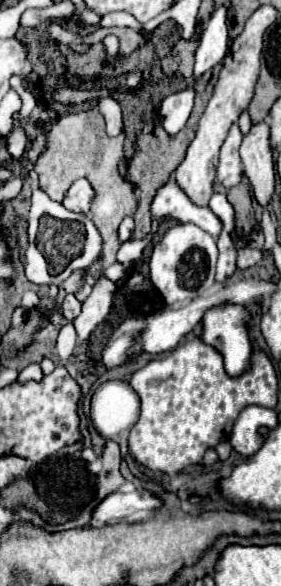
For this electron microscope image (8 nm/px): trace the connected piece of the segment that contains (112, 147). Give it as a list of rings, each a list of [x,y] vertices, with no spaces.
[[[98,109],[80,111],[80,113],[68,113],[64,117],[58,117],[54,125],[46,131],[46,147],[34,161],[34,171],[40,177],[40,189],[56,201],[62,201],[64,191],[80,177],[86,177],[94,191],[96,199],[92,203],[92,215],[90,219],[98,227],[104,239],[102,255],[106,263],[116,261],[116,253],[122,245],[118,239],[118,227],[124,217],[134,215],[138,207],[138,199],[134,193],[134,187],[124,181],[118,173],[118,163],[124,157],[124,133],[118,137],[110,137],[106,133],[106,121],[100,115]]]

